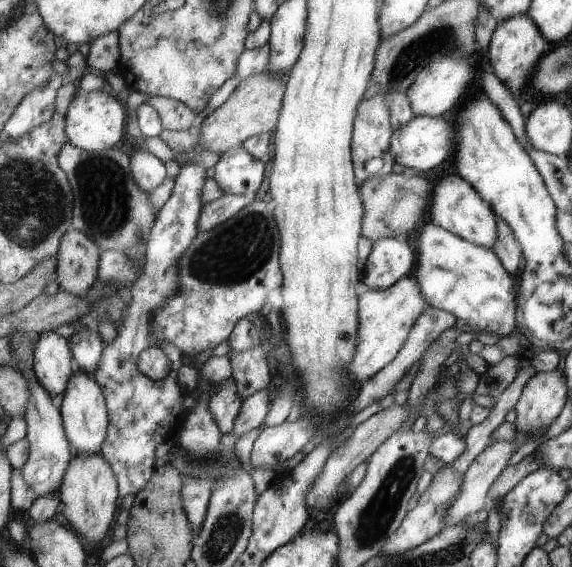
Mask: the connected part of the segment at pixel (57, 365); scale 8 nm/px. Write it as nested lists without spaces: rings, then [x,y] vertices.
[[[55,330],[39,335],[35,347],[35,372],[59,408],[76,368],[73,347],[67,337],[62,337]]]

